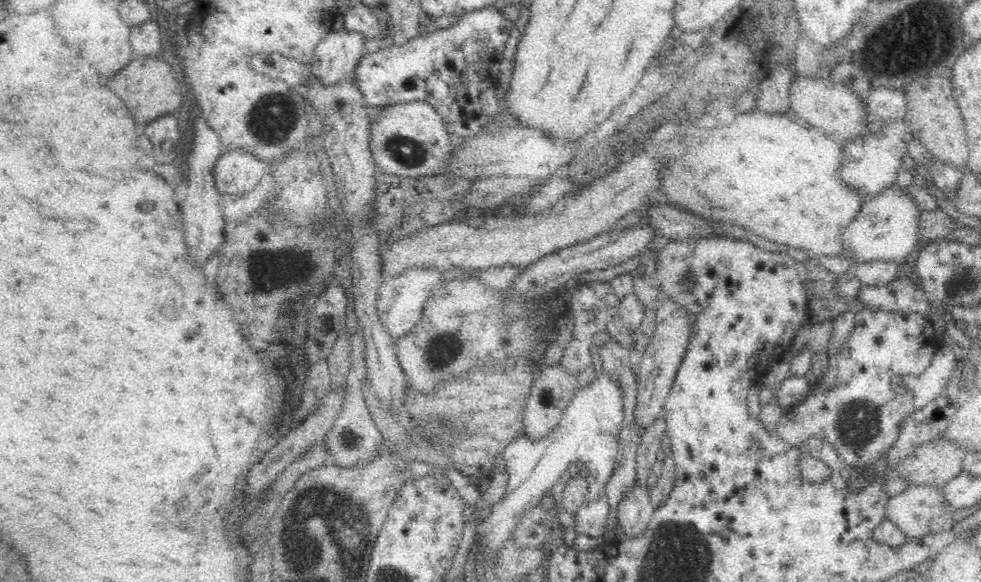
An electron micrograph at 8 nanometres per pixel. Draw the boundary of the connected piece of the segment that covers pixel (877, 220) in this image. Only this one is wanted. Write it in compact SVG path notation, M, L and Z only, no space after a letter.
M890 185L872 200L863 200L858 214L842 231L843 256L851 265L888 260L902 263L912 260L922 242L918 234L918 217L922 212L906 189Z

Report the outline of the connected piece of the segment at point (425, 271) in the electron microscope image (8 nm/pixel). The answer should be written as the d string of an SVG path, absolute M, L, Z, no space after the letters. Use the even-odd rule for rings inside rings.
M412 266L415 270L409 269L407 271L408 277L403 277L398 281L392 281L392 286L388 284L384 290L384 286L380 286L380 296L378 296L378 310L379 318L385 327L386 331L393 337L404 336L408 332L412 332L412 328L416 329L418 322L422 318L422 310L424 304L432 290L438 286L438 282L442 280L444 275L435 268L417 268ZM386 292L386 294L384 294ZM426 298L426 300L424 300Z

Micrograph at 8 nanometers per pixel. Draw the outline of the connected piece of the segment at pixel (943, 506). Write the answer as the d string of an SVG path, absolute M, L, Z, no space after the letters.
M907 485L897 496L890 497L886 505L886 519L898 526L908 539L922 538L928 533L938 533L949 526L950 520L960 514L946 501L944 488L931 485Z

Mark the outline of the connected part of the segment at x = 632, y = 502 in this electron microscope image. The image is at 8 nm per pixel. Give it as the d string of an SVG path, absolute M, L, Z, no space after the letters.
M637 480L631 492L619 505L620 530L623 536L634 538L646 533L651 522L652 510L650 488L640 485Z

